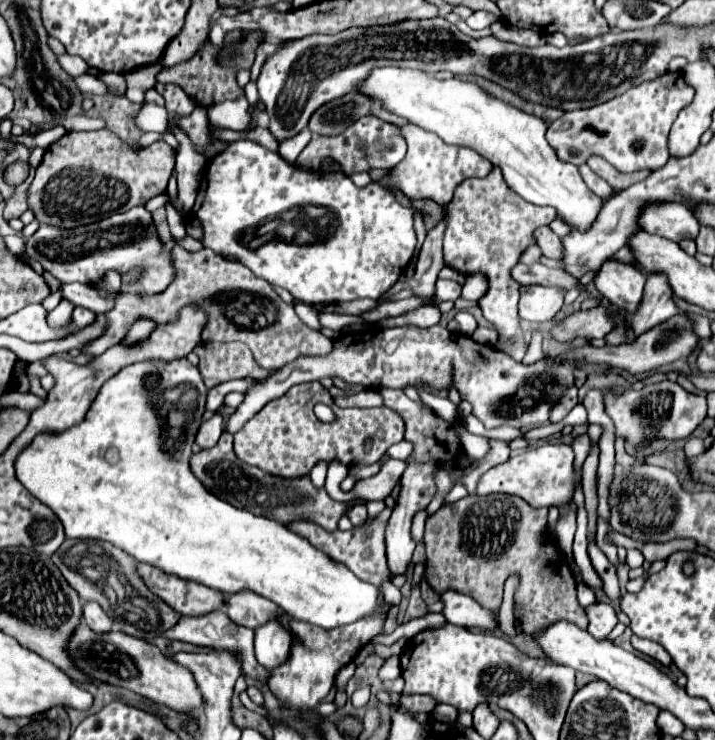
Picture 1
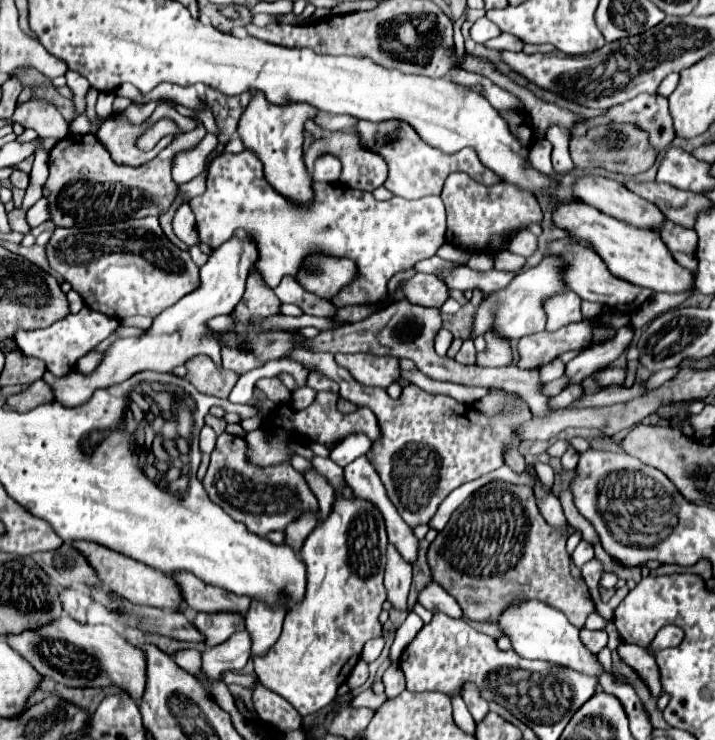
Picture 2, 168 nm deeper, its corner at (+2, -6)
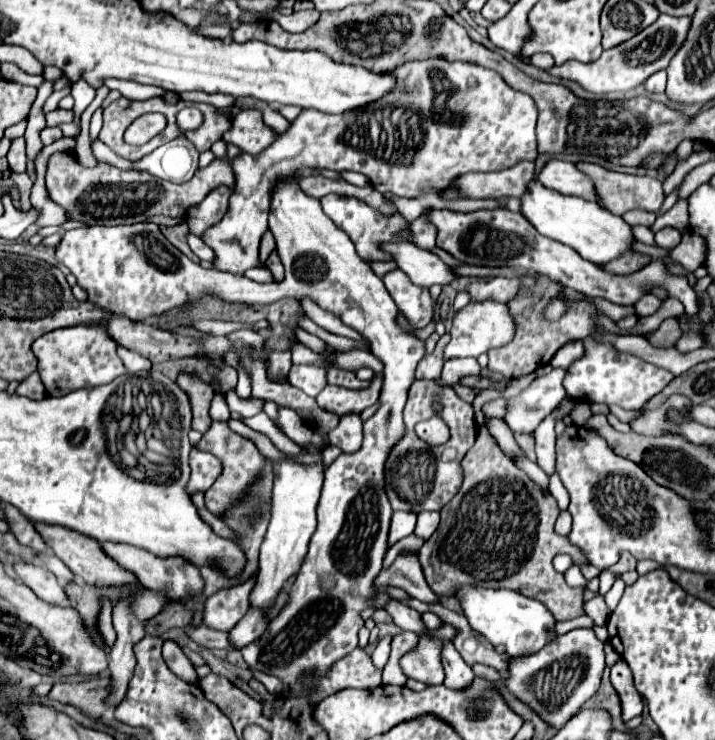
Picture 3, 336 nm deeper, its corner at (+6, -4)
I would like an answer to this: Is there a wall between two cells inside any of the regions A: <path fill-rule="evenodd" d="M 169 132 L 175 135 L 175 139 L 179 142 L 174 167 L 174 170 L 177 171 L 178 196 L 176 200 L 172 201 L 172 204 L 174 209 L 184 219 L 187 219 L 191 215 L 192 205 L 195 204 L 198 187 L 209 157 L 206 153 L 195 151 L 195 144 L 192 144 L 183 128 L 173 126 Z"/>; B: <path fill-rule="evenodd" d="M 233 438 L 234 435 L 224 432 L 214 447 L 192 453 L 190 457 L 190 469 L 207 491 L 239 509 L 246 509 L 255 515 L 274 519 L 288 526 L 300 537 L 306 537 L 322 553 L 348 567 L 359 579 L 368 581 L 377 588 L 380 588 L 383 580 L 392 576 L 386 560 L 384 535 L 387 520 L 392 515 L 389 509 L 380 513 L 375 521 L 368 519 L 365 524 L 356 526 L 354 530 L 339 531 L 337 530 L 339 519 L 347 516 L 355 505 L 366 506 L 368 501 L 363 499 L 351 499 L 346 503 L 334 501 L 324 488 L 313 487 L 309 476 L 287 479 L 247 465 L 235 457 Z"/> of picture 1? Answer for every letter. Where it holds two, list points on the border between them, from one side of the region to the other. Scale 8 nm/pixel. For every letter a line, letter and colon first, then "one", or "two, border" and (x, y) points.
A: one
B: two, border (287, 525), (292, 520), (308, 519), (320, 524), (329, 531), (336, 530)

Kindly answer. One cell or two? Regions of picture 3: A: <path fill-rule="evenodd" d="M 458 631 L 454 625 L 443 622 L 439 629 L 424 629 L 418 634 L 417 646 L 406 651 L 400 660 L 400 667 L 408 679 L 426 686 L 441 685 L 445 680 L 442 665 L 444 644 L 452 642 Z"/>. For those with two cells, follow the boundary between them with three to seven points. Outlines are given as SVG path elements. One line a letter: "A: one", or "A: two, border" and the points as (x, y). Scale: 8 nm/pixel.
A: one

